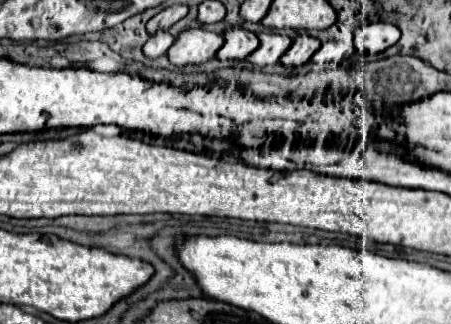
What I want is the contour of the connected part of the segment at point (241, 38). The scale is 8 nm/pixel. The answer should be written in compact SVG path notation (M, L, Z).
M230 28L224 34L224 46L218 52L218 60L244 60L258 48L258 36L242 30L242 28Z

